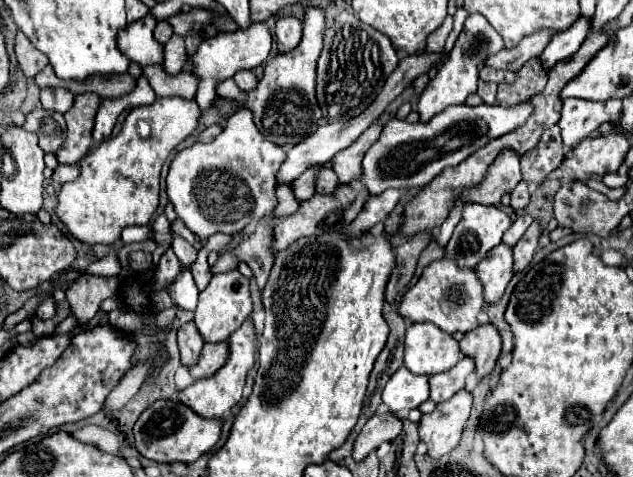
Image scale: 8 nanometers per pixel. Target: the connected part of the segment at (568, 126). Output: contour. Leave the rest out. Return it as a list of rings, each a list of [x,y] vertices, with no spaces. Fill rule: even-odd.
[[[581,98],[563,100],[559,128],[563,144],[567,148],[577,146],[583,138],[591,136],[605,122],[609,122],[609,114],[605,112],[603,102],[589,102]]]

